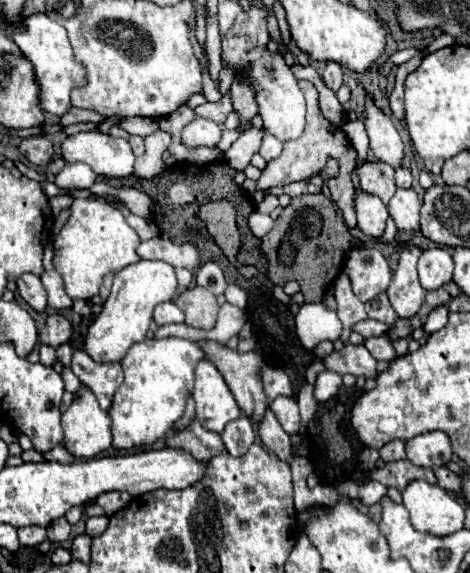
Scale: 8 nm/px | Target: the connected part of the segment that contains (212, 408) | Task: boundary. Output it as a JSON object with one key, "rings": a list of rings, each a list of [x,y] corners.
{"rings":[[[202,358],[196,366],[196,386],[192,396],[196,400],[196,420],[206,430],[222,432],[230,420],[242,416],[224,376],[206,358]]]}

